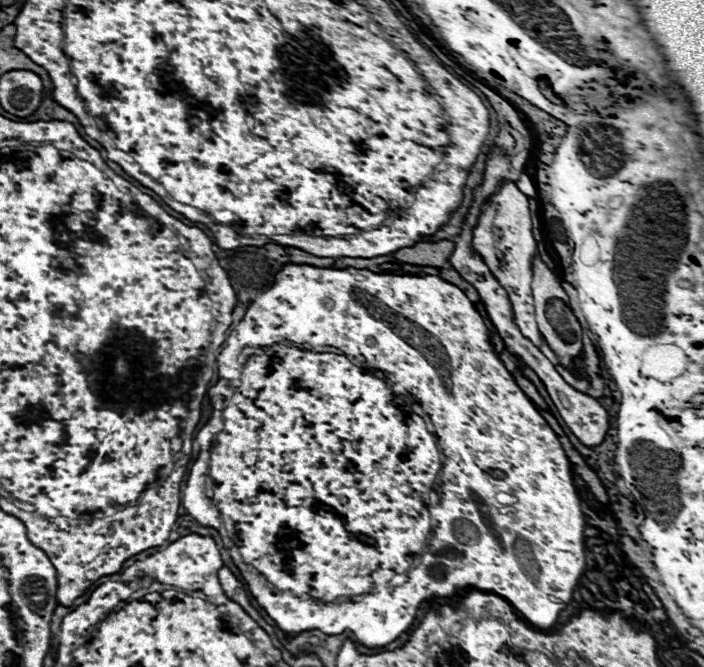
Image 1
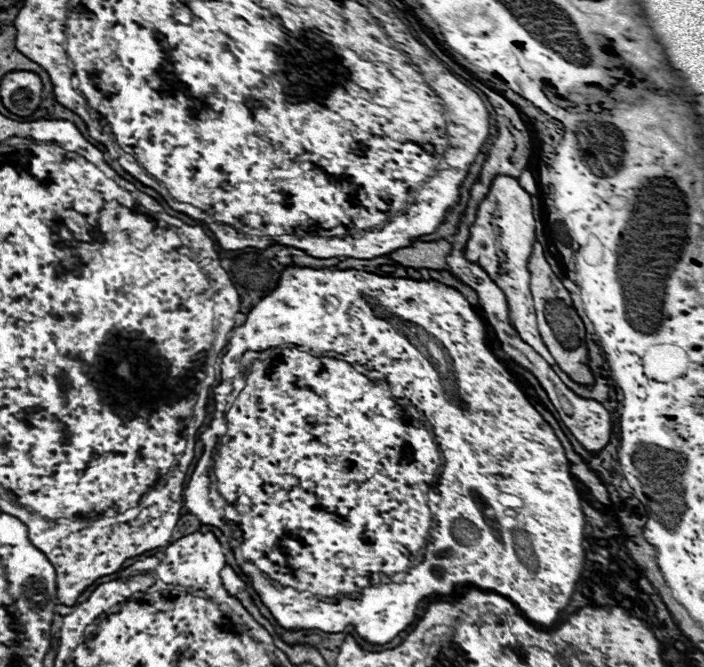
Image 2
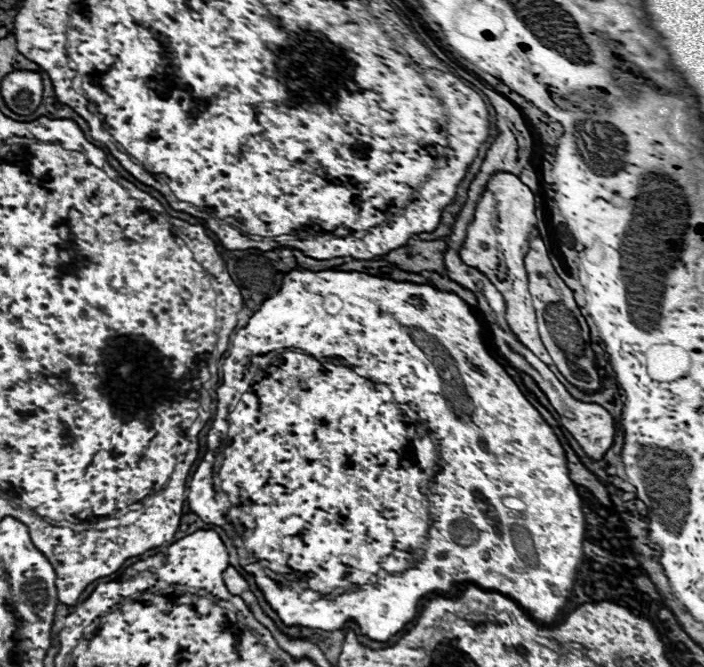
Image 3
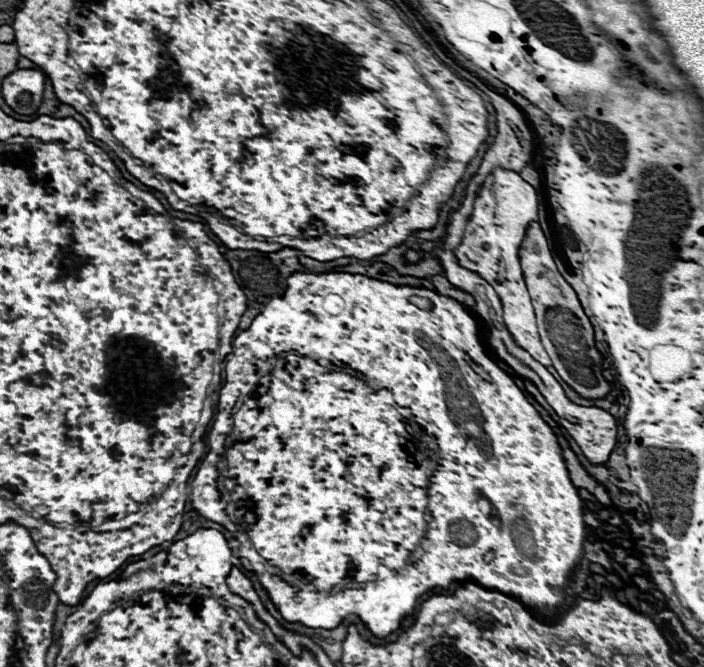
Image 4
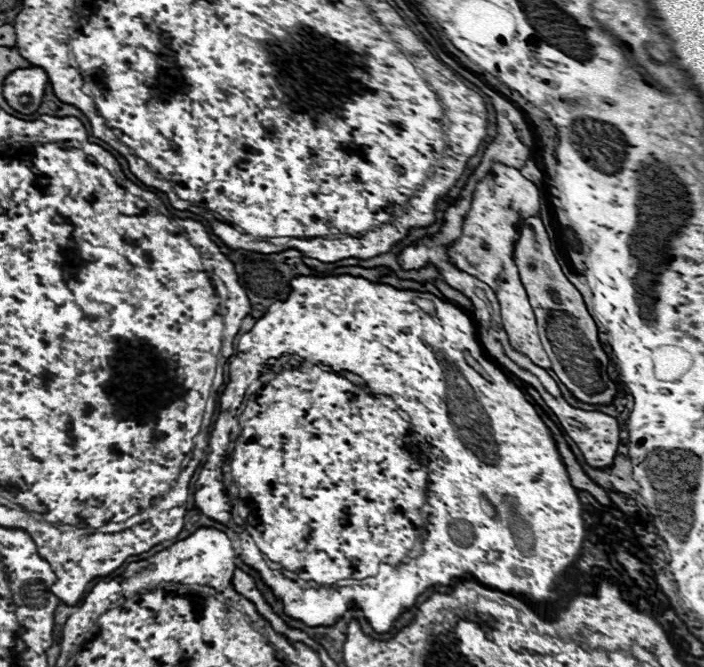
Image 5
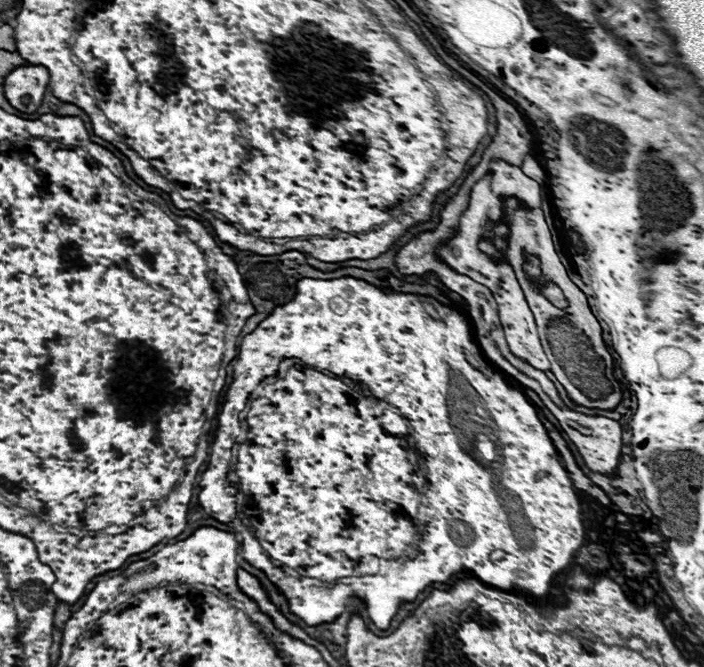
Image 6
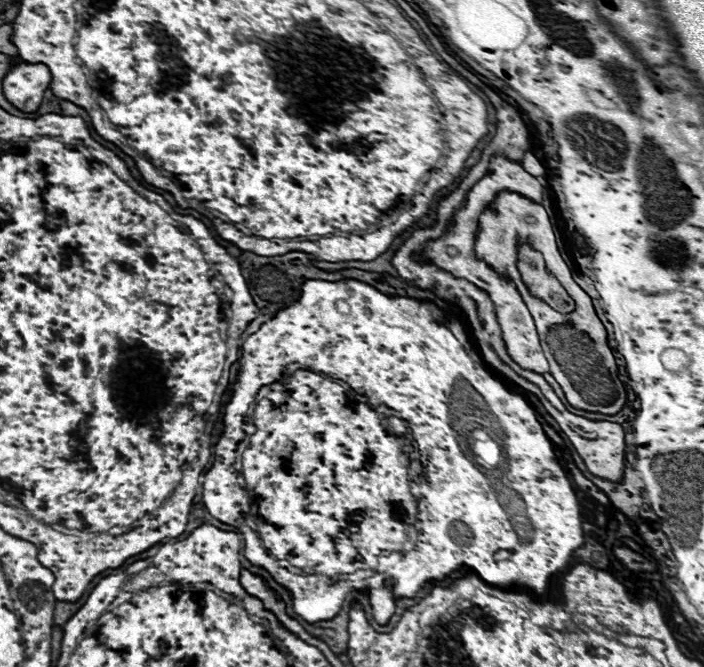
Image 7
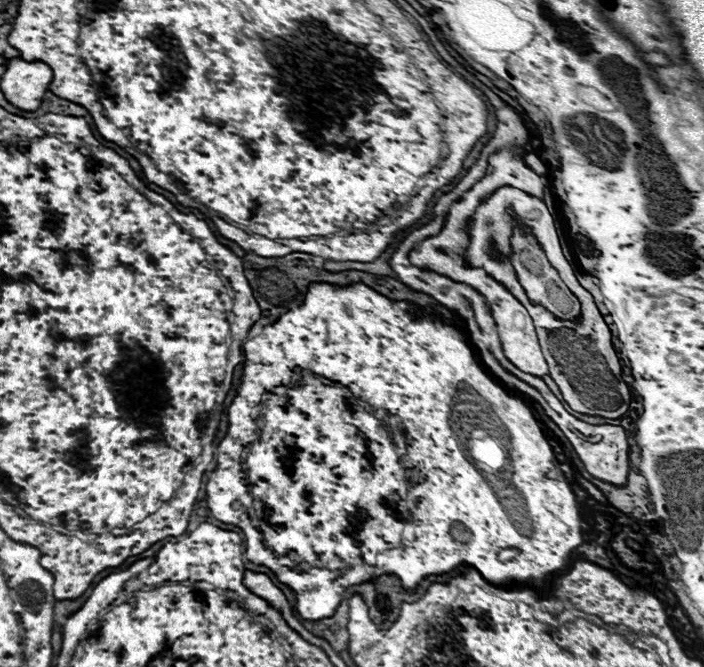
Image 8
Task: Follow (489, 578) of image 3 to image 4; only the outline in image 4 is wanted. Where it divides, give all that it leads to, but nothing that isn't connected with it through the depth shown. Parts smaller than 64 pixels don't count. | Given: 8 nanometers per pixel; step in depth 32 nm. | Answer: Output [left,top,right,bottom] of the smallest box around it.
[189,272,584,638]

